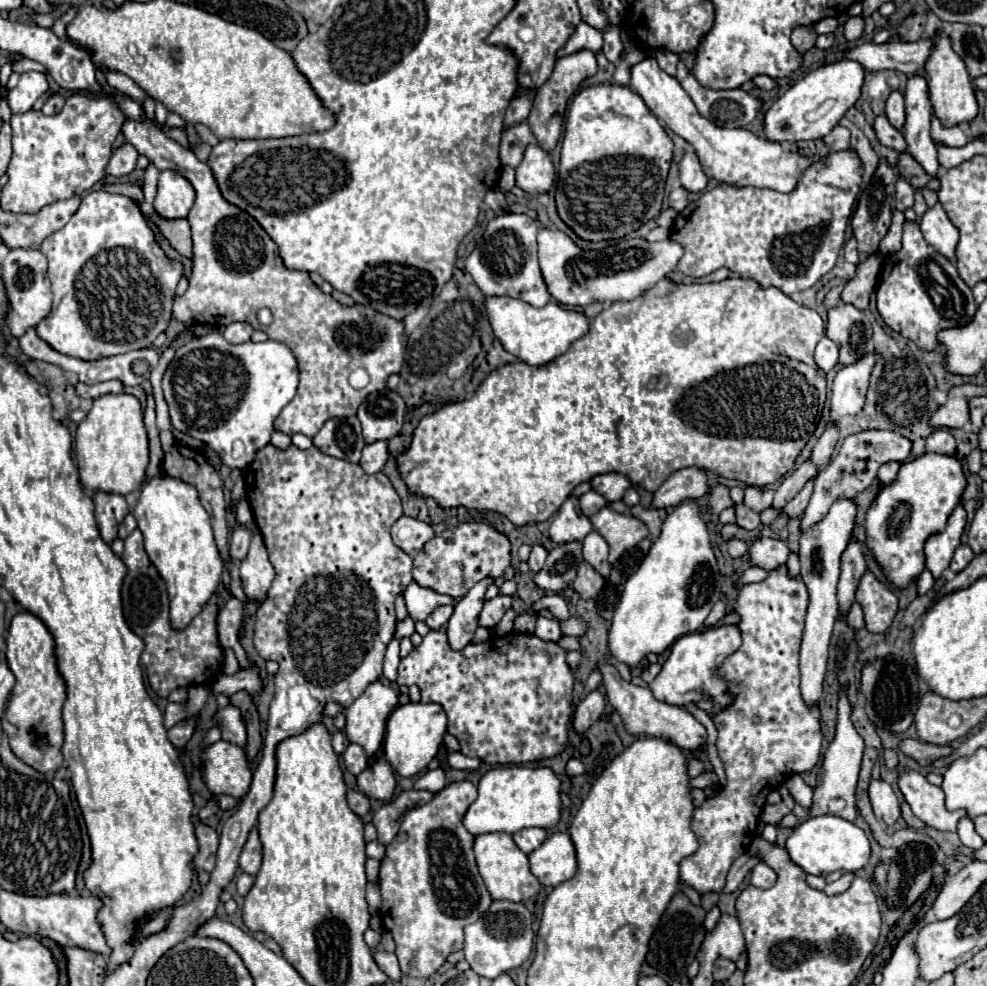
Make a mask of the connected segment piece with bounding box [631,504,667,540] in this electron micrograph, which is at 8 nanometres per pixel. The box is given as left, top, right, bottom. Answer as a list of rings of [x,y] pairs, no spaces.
[[[637,504],[637,506],[631,508],[631,514],[633,514],[635,518],[639,518],[639,520],[645,522],[645,526],[649,528],[649,538],[651,538],[651,540],[657,540],[657,538],[659,538],[659,534],[661,534],[661,524],[663,524],[663,520],[667,518],[667,512],[665,512],[665,510],[651,510],[651,508],[645,508],[645,506]]]

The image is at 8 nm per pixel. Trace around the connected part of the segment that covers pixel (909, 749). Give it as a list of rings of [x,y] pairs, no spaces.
[[[907,738],[907,740],[901,740],[899,742],[899,750],[917,760],[919,766],[927,766],[927,762],[933,762],[937,758],[943,758],[943,756],[949,756],[953,752],[951,746],[935,746],[935,744],[927,744],[927,742],[921,742],[921,740],[915,740],[915,738]]]

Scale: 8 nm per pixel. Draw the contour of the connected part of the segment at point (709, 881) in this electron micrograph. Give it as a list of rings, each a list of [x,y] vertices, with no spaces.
[[[787,564],[775,568],[769,572],[769,576],[763,580],[763,582],[757,582],[757,584],[745,584],[737,596],[737,602],[735,602],[735,608],[733,612],[737,612],[741,616],[741,622],[737,624],[739,626],[739,632],[741,632],[741,646],[725,658],[725,662],[715,670],[719,678],[723,678],[727,682],[727,692],[731,694],[731,704],[713,716],[713,722],[717,726],[717,732],[719,732],[719,738],[717,738],[717,750],[719,750],[719,758],[723,762],[723,768],[725,768],[725,776],[727,776],[727,784],[721,786],[713,798],[707,798],[699,808],[693,810],[693,816],[691,816],[691,830],[695,832],[697,840],[699,840],[699,850],[687,858],[681,860],[681,880],[687,882],[689,886],[693,886],[699,894],[705,894],[705,892],[721,892],[725,888],[725,878],[727,878],[727,872],[731,868],[731,864],[741,856],[741,852],[747,852],[747,848],[751,846],[753,838],[757,836],[757,824],[759,824],[759,816],[761,816],[761,810],[765,806],[765,798],[769,792],[777,790],[779,784],[783,784],[789,776],[793,774],[801,774],[801,772],[807,772],[811,770],[817,762],[819,762],[819,756],[821,756],[821,724],[819,724],[819,706],[807,706],[803,702],[803,696],[801,696],[801,690],[799,690],[799,646],[801,646],[801,638],[803,638],[803,626],[805,626],[805,612],[807,612],[807,604],[809,604],[809,594],[807,594],[807,586],[803,584],[801,576],[793,578],[789,576],[789,568]]]

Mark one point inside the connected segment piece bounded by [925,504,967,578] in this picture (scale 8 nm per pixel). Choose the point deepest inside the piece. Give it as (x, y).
(939, 548)

